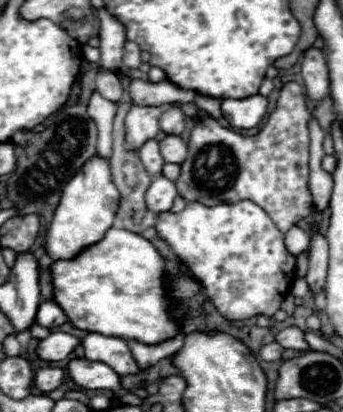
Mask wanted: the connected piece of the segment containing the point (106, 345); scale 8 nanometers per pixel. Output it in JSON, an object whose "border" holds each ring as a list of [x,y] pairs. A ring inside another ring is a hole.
{"border":[[[87,333],[81,341],[85,349],[85,359],[101,361],[109,365],[119,377],[141,373],[139,365],[131,357],[127,341],[121,337],[107,337],[101,333]]]}

